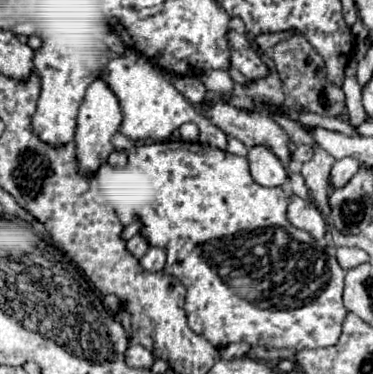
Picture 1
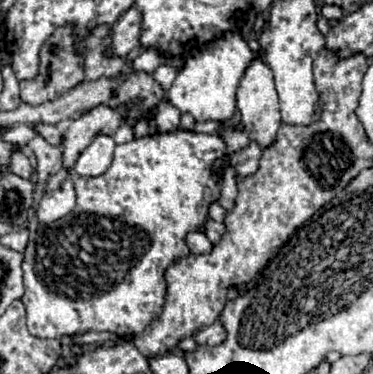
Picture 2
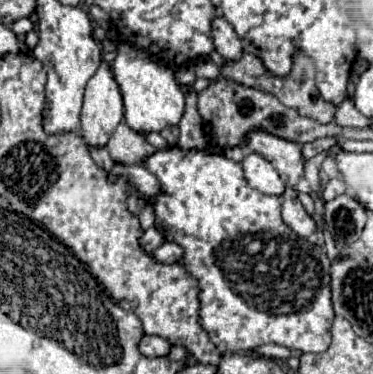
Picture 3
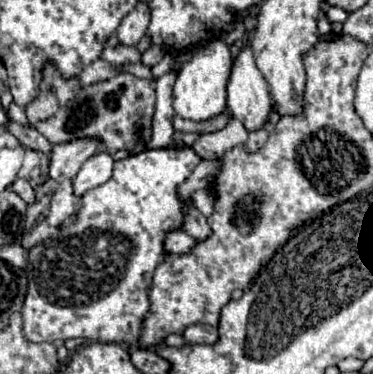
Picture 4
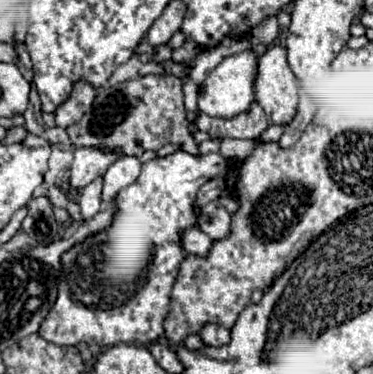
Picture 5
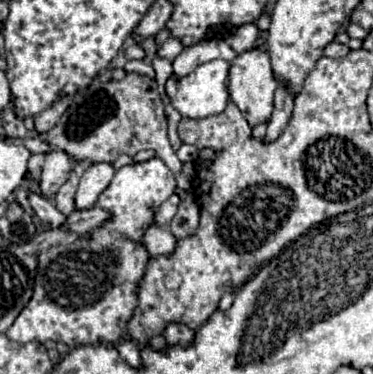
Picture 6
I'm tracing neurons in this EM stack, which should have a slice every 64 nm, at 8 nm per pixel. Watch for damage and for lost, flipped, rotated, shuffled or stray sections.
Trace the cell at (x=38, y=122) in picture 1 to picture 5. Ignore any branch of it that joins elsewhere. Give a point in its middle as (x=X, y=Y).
(x=322, y=19)

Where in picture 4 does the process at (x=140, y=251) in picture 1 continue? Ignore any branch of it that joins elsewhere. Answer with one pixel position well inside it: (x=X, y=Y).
(x=195, y=225)

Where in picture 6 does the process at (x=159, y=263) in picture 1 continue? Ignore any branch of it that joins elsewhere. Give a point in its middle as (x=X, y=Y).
(x=158, y=240)

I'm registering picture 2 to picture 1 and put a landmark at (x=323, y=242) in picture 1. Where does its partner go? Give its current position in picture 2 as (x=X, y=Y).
(x=36, y=229)

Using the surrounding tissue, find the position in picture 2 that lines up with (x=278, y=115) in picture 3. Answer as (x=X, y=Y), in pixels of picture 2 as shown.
(x=80, y=101)

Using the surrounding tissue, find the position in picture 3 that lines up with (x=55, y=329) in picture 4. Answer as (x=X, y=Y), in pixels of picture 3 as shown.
(x=301, y=338)

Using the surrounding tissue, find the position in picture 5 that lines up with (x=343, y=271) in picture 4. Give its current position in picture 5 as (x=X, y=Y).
(x=367, y=273)

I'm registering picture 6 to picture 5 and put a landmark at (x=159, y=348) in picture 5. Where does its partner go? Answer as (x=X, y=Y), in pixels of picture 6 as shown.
(x=128, y=350)

